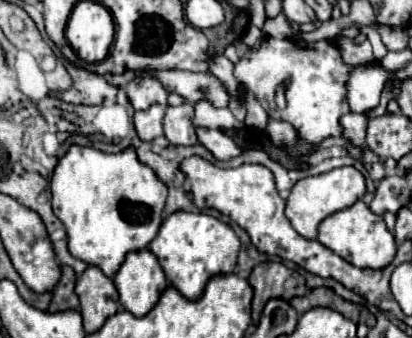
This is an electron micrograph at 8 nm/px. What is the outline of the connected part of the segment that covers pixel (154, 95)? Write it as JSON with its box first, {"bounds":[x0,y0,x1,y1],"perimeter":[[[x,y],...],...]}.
{"bounds":[126,77,168,111],"perimeter":[[[138,77],[126,87],[126,97],[136,111],[142,111],[142,109],[148,109],[154,103],[166,105],[168,93],[164,91],[164,87],[156,79]]]}

